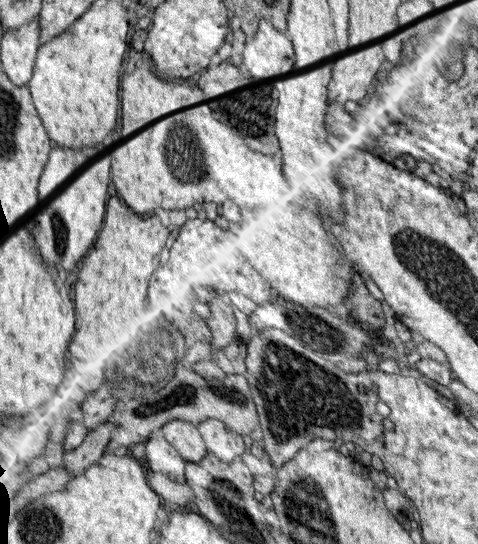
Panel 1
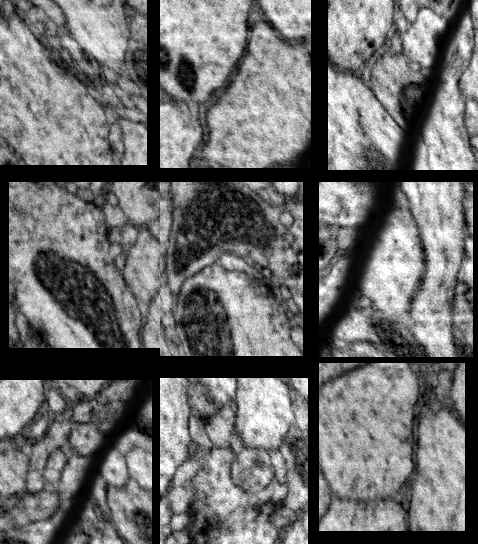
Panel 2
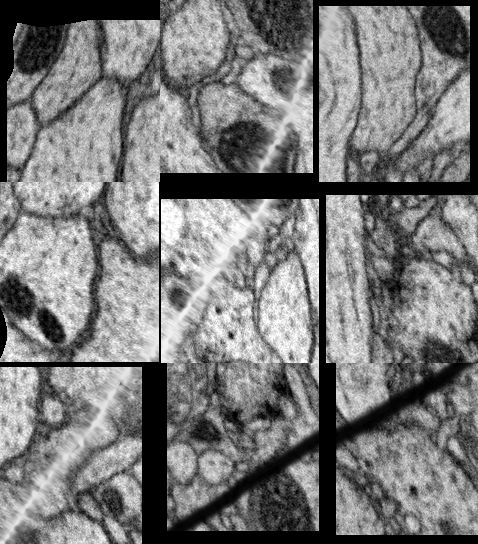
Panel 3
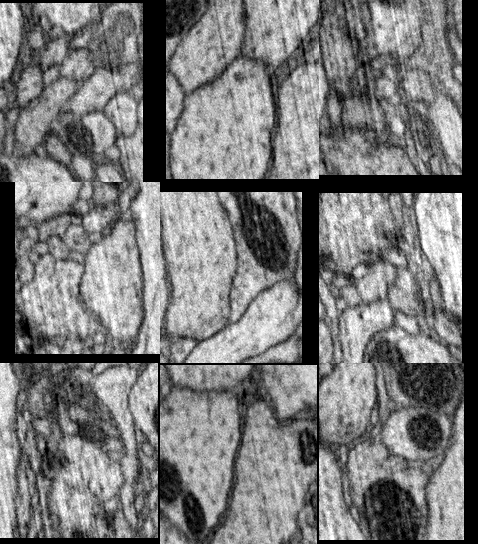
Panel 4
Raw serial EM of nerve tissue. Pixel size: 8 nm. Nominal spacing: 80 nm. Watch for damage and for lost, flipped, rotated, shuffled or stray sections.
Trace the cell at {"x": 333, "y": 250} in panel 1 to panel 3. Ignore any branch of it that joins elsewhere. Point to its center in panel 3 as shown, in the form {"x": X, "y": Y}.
{"x": 284, "y": 313}

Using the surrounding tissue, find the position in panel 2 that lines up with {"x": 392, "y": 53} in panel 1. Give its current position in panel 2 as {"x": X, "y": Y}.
{"x": 187, "y": 448}

